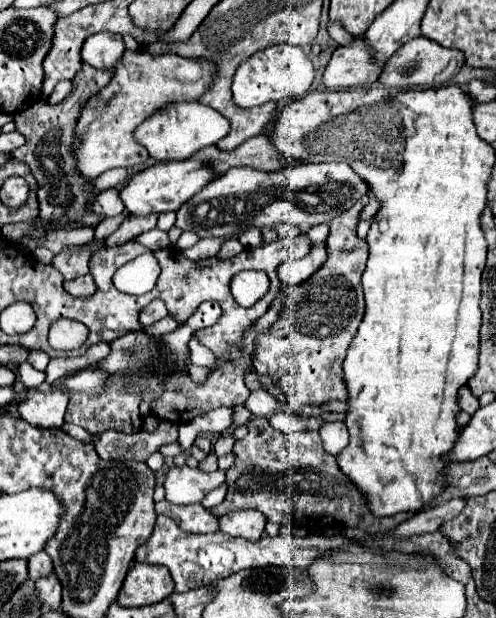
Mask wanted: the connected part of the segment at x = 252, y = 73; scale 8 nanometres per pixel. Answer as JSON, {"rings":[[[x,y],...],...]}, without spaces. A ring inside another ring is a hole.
{"rings":[[[276,44],[256,52],[246,62],[242,62],[234,74],[232,82],[232,96],[234,102],[242,108],[252,108],[266,102],[278,102],[286,98],[302,98],[314,80],[314,68],[310,58],[302,52],[300,46],[290,44]]]}

